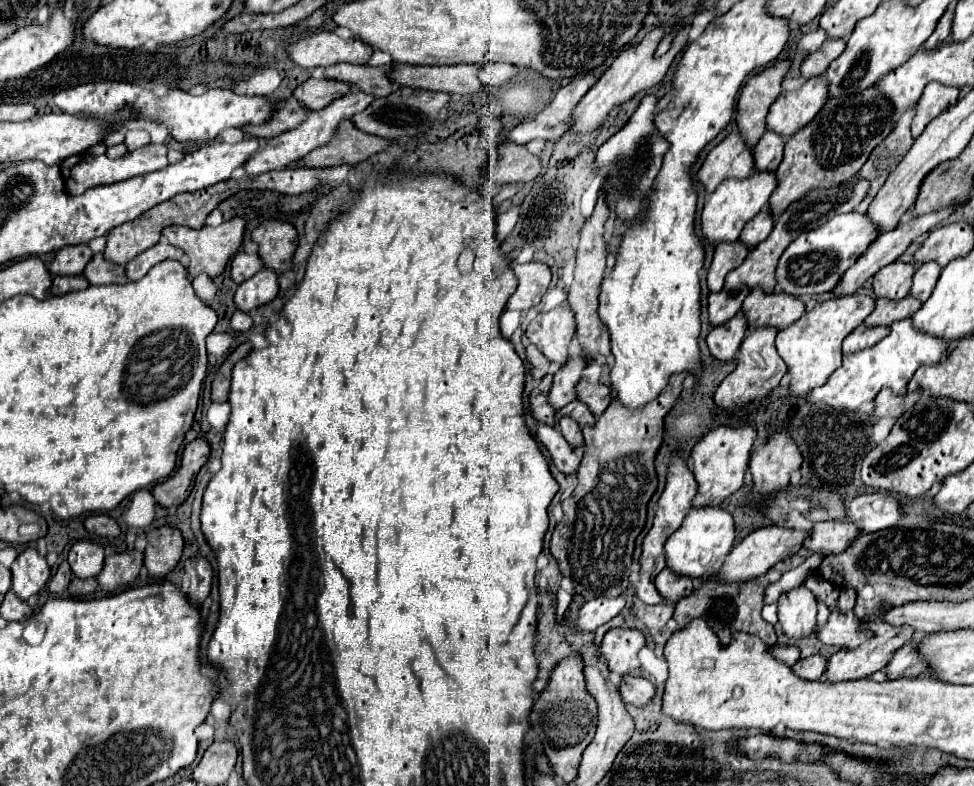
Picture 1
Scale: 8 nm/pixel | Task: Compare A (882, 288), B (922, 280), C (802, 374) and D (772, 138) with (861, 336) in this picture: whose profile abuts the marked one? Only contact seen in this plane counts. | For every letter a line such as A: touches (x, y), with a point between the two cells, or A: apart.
A: apart
B: apart
C: touches (848, 335)
D: apart

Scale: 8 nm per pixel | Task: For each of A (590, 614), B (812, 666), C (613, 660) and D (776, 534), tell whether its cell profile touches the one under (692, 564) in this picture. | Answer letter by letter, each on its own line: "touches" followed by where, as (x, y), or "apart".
A: apart
B: apart
C: apart
D: touches (722, 559)

